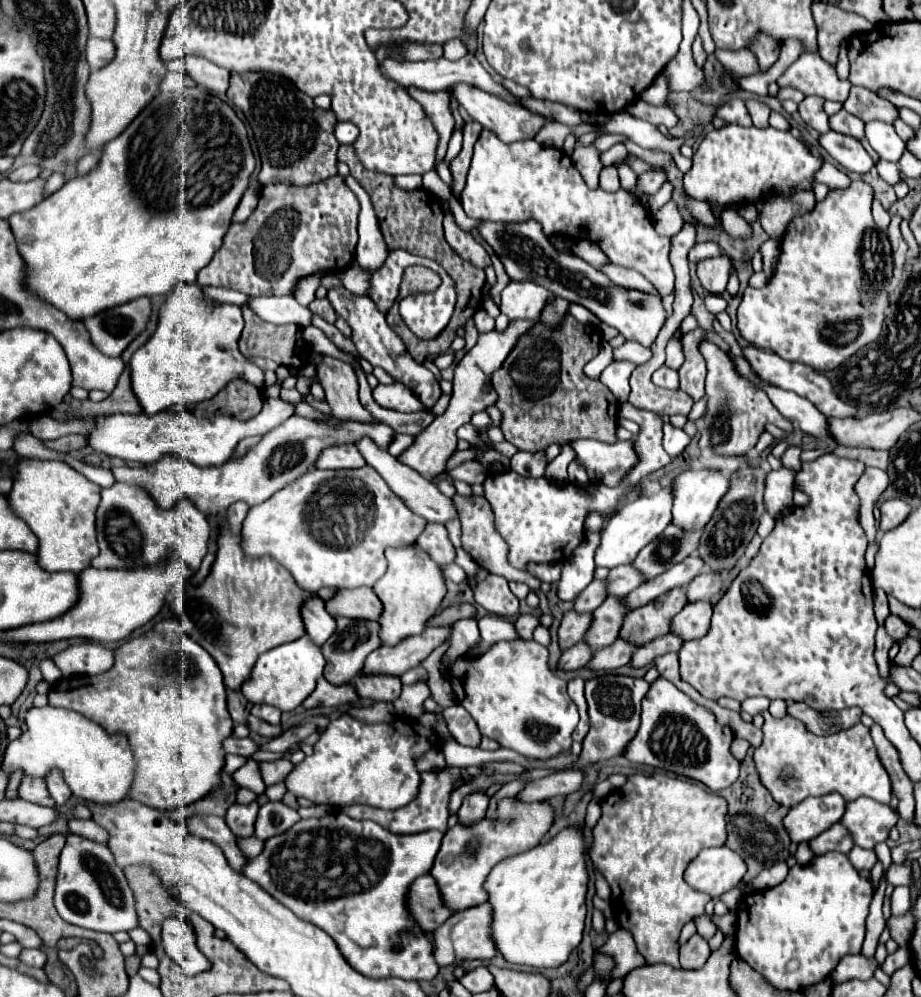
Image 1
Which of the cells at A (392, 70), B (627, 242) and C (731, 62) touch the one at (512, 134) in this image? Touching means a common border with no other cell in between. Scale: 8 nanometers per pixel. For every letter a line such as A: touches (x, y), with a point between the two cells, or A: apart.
A: touches (485, 90)
B: touches (504, 140)
C: apart

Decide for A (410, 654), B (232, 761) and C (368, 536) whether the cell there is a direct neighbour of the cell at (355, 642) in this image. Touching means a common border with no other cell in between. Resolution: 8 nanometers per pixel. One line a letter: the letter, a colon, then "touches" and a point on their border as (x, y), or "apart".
A: touches (367, 657)
B: apart
C: apart

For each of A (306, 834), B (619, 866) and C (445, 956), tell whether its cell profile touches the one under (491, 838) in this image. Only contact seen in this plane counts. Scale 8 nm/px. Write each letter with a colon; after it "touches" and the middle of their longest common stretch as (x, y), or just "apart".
A: touches (437, 852)
B: apart
C: touches (469, 907)

